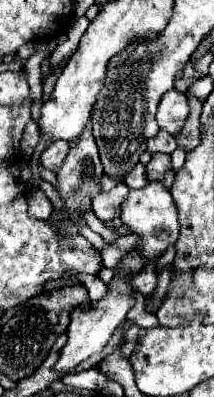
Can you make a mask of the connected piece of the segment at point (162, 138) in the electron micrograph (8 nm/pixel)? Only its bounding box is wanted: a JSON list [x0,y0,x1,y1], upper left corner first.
[147,131,177,153]

